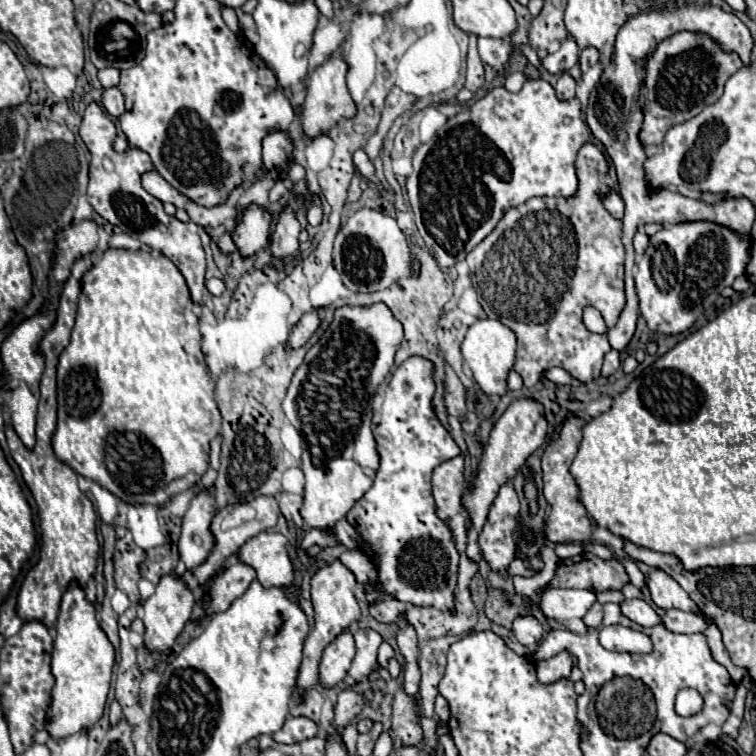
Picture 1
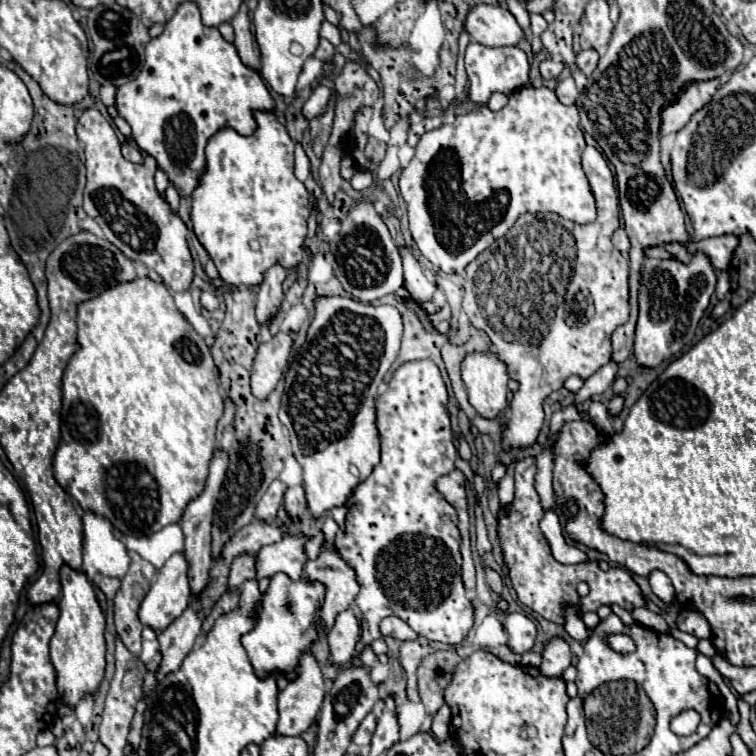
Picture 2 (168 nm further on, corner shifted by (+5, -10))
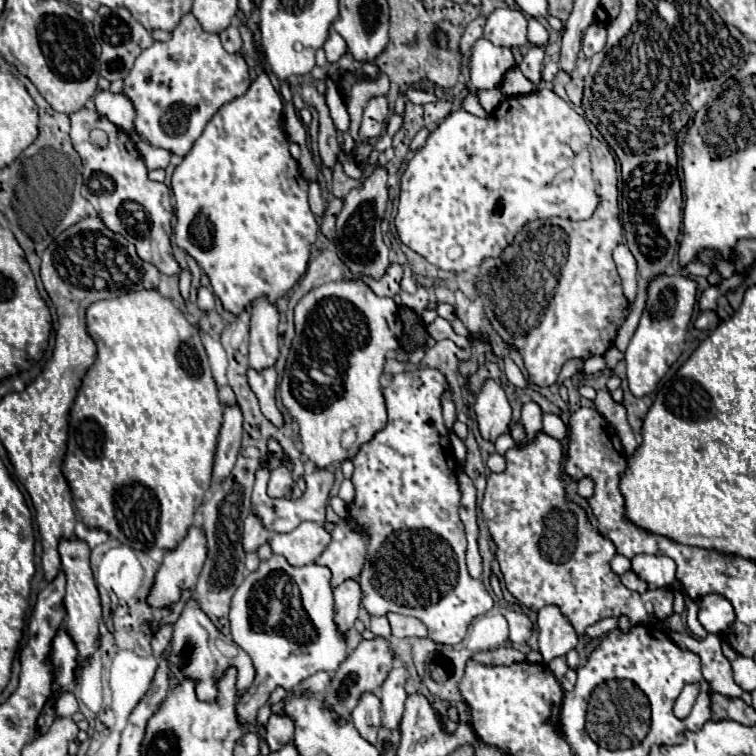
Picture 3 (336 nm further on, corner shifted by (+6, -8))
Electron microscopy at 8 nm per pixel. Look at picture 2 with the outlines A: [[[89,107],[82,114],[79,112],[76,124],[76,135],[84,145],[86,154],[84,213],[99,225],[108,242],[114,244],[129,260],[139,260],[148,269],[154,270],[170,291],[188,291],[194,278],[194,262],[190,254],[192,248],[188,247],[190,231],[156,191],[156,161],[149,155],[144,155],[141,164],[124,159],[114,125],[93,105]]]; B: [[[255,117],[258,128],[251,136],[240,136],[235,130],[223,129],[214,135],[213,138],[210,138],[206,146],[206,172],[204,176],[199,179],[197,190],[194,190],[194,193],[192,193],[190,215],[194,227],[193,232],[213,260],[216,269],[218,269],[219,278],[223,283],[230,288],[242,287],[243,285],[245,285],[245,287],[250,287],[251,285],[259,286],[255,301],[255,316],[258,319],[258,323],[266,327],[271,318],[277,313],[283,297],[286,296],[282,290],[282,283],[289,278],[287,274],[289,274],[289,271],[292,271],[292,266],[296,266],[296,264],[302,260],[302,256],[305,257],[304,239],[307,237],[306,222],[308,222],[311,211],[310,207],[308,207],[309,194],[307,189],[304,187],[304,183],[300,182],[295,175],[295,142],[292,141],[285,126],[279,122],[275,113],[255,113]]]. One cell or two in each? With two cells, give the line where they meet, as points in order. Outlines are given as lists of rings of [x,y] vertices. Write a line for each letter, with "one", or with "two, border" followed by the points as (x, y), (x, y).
A: one
B: two, border (289, 270), (277, 262), (262, 275), (259, 285)

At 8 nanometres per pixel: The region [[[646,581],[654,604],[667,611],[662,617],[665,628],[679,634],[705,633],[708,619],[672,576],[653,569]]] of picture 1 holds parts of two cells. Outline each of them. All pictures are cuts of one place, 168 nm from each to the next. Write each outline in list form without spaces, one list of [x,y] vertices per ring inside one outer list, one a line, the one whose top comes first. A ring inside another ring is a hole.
[[[653,569],[650,575],[646,577],[646,581],[646,587],[649,588],[651,598],[659,608],[700,613],[697,604],[691,600],[691,597],[683,591],[681,585],[672,576],[668,576],[667,572]]]
[[[679,609],[666,610],[663,625],[671,632],[679,634],[705,633],[708,619],[703,613],[685,612]]]

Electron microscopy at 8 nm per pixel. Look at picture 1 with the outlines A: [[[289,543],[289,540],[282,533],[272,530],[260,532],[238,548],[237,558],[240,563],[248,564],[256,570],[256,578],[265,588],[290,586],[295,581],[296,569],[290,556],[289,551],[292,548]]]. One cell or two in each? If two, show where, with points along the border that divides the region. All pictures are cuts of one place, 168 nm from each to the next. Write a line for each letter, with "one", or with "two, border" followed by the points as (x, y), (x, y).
A: one

